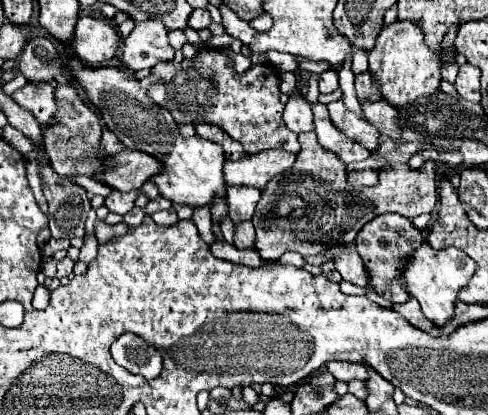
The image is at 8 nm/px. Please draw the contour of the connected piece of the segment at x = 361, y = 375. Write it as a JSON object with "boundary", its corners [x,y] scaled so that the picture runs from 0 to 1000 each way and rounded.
{"boundary":[[[682,870],[682,875],[670,875],[670,889],[691,908],[691,918],[723,918],[723,913],[736,913],[736,918],[752,918],[756,913],[756,899],[744,880],[727,880],[727,875],[703,875],[703,870]]]}

